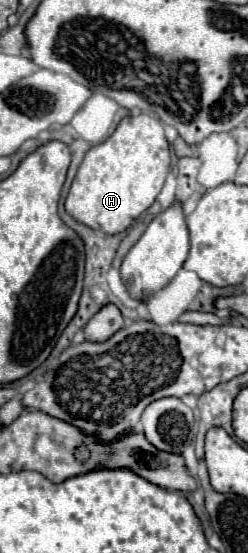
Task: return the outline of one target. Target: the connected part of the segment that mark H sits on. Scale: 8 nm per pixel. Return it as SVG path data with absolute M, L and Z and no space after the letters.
M149 114L127 116L105 142L87 150L69 188L65 210L97 232L119 234L155 202L169 172L169 164L169 142L163 134L161 120Z

